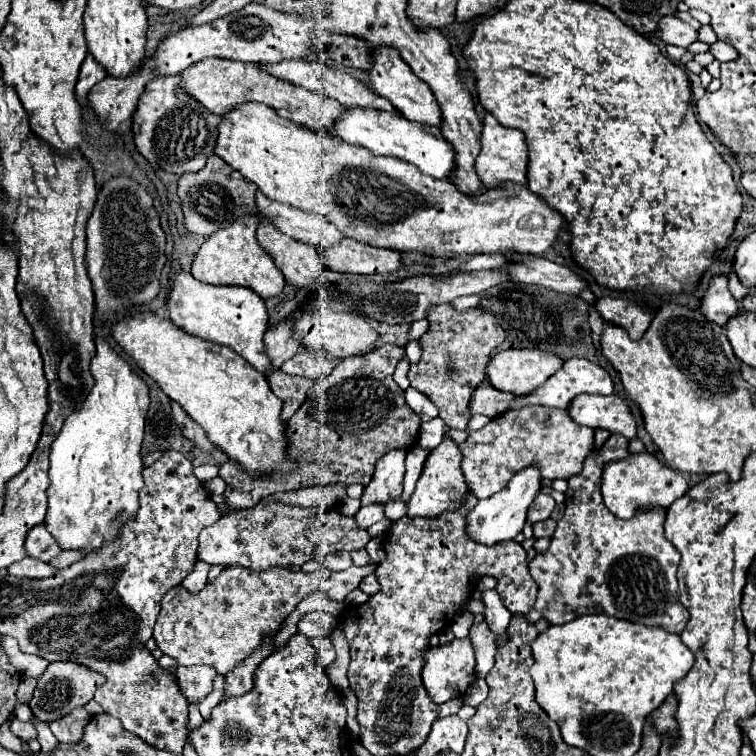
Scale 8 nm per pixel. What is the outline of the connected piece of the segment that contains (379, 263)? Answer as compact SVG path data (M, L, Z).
M342 239L336 247L320 251L324 269L352 275L386 275L400 269L400 255L382 247L358 243L354 239Z

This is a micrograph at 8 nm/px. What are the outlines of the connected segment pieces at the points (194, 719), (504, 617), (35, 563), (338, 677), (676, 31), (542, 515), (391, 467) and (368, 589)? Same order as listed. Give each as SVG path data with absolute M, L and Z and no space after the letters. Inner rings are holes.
M199 703L190 704L188 710L188 734L190 734L192 729L196 729L196 727L198 727L198 725L203 722L203 717L200 717Z
M496 589L482 591L482 603L484 603L484 617L486 617L486 623L488 623L490 631L494 635L504 637L506 627L512 619L512 613L504 607L504 603L502 603L500 595L496 593Z
M24 557L22 561L16 561L8 567L10 575L16 577L34 577L34 579L44 579L56 573L56 569L52 569L48 563L34 559L34 557Z
M340 623L336 625L336 629L330 635L332 645L336 649L336 659L334 663L328 667L328 677L330 681L340 689L346 691L348 689L348 679L346 679L346 671L348 671L348 663L350 663L350 655L348 655L348 643L344 639L344 631L340 631Z
M674 13L660 19L660 37L664 43L676 45L676 47L688 47L698 39L698 31L694 31L688 23L680 21Z
M538 493L536 499L532 501L532 507L528 509L528 521L536 523L536 521L544 521L550 517L554 509L554 499L546 493Z
M396 449L386 453L378 463L376 471L372 475L372 481L366 485L364 495L360 499L362 505L372 505L372 503L388 503L400 497L402 493L402 479L404 479L404 459L406 459L406 449Z
M368 575L368 577L364 577L362 583L360 583L360 589L362 589L364 593L368 593L368 595L376 595L376 593L380 591L380 583L378 583L376 575Z

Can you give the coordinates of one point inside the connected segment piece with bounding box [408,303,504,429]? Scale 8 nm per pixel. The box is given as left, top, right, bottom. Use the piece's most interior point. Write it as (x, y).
(458, 344)

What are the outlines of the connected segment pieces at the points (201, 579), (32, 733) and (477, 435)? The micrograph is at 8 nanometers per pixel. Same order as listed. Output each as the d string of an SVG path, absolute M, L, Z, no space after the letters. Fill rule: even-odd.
M196 563L194 571L188 575L186 583L188 583L188 585L198 585L198 583L200 583L200 591L202 591L202 587L206 585L206 575L208 575L208 571L210 571L210 567L208 567L206 563Z
M14 719L12 725L10 725L10 729L12 729L14 735L18 735L20 739L24 739L26 743L38 737L38 735L36 735L36 727L34 727L34 723L30 723L30 721L28 721L28 723L22 723L22 721Z
M524 407L520 411L506 411L504 415L498 415L496 419L492 419L486 427L468 433L468 439L458 447L464 455L462 457L462 471L464 471L464 479L466 479L468 489L478 499L488 499L494 493L498 493L500 489L504 489L514 473L518 473L524 467L530 467L530 465L538 467L540 477L550 479L550 481L570 479L572 475L580 473L584 459L594 449L594 431L590 427L582 427L582 425L574 423L566 411L550 409L550 407Z

